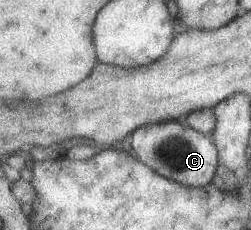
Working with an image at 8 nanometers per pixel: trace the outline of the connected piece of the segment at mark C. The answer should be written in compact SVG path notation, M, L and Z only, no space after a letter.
M185 119L166 120L144 126L134 133L131 145L144 163L163 176L190 187L202 187L212 183L222 164L221 153L213 136L189 126Z

